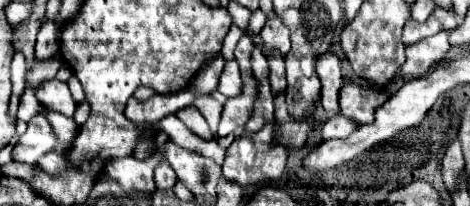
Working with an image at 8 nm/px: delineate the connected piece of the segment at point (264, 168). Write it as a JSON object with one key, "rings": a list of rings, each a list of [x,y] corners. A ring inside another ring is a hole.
{"rings":[[[265,124],[255,134],[243,134],[241,138],[235,138],[235,142],[227,148],[227,158],[223,164],[223,176],[231,182],[237,182],[239,186],[253,186],[253,184],[267,184],[275,182],[283,176],[285,164],[287,164],[287,148],[273,144],[273,132],[275,124]]]}

